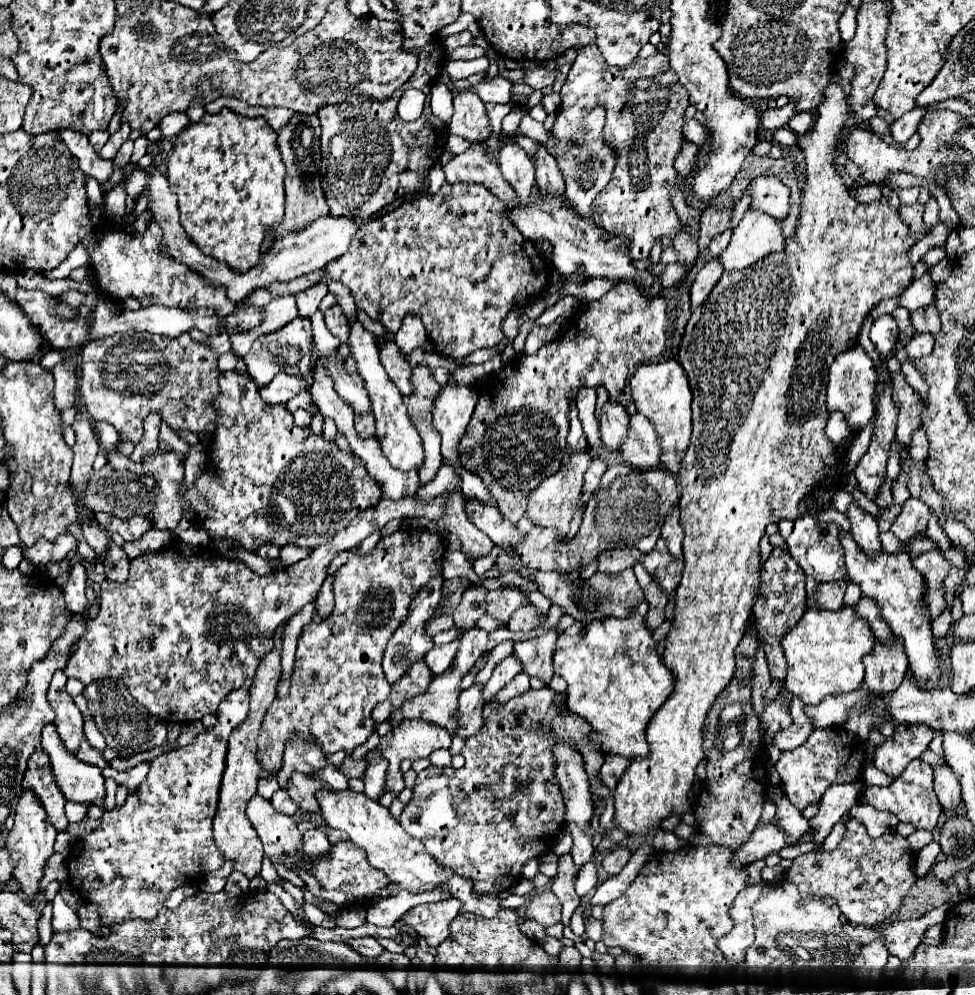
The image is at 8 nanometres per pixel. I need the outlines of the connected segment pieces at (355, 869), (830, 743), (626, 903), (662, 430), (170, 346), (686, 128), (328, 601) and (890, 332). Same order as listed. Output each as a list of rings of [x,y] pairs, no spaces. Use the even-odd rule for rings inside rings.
[[[343,842],[343,844],[337,844],[337,846],[331,846],[327,850],[327,854],[321,858],[321,860],[315,860],[313,866],[307,866],[309,874],[313,874],[321,888],[323,890],[343,890],[343,892],[351,892],[355,896],[355,902],[357,904],[369,904],[371,902],[371,896],[369,892],[377,892],[381,888],[387,886],[387,876],[375,868],[369,866],[367,862],[367,856],[365,852],[351,844],[351,842]]]
[[[827,728],[813,730],[809,740],[803,746],[799,746],[799,750],[783,752],[775,768],[781,774],[783,792],[797,810],[803,810],[811,804],[817,804],[829,786],[857,782],[863,774],[863,764],[865,742],[851,736],[845,728]]]
[[[683,846],[675,852],[657,852],[639,870],[625,894],[603,908],[603,942],[609,948],[623,948],[649,968],[725,968],[723,954],[715,942],[731,930],[727,910],[747,884],[747,870],[731,866],[733,850],[727,846]]]
[[[675,360],[643,364],[631,376],[629,386],[639,414],[647,416],[659,434],[661,450],[663,450],[661,466],[671,474],[677,474],[691,438],[691,388],[687,384],[687,376],[683,374],[683,368]]]
[[[115,334],[101,340],[91,340],[83,346],[83,374],[79,392],[85,400],[85,408],[93,420],[115,426],[121,440],[131,440],[137,444],[143,436],[143,418],[149,412],[159,412],[175,432],[189,430],[193,434],[209,434],[215,430],[217,414],[213,400],[219,394],[217,356],[209,346],[191,340],[189,334],[161,340],[163,344],[157,344],[153,338],[143,340],[139,334]]]
[[[686,119],[683,126],[683,135],[688,142],[702,147],[706,144],[708,130],[703,124],[698,123],[696,119]]]
[[[329,576],[323,582],[323,586],[321,586],[321,590],[319,590],[317,598],[315,598],[315,608],[317,608],[319,616],[323,616],[323,618],[327,618],[331,614],[331,610],[333,610],[333,592],[331,592],[331,582],[333,580],[331,578],[333,576]]]
[[[885,316],[873,322],[871,326],[871,342],[881,356],[889,356],[897,344],[897,322],[893,316]]]

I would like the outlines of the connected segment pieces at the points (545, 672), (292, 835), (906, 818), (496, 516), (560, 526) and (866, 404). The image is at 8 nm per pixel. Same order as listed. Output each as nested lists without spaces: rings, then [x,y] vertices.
[[[547,630],[541,638],[527,640],[527,642],[517,642],[515,644],[515,658],[523,664],[523,672],[527,676],[539,678],[545,686],[553,678],[551,670],[551,654],[555,650],[555,640],[557,640],[555,630]]]
[[[255,794],[249,804],[247,804],[247,818],[251,822],[251,826],[255,828],[263,848],[265,848],[265,856],[273,862],[273,864],[283,864],[289,870],[304,869],[306,864],[311,864],[316,858],[303,854],[303,834],[299,832],[295,820],[287,814],[275,812],[275,808],[271,806],[269,800],[261,798],[259,794]]]
[[[915,760],[903,770],[903,774],[887,788],[877,788],[877,786],[863,786],[859,794],[859,802],[871,804],[877,810],[887,810],[899,818],[899,822],[913,824],[915,828],[923,830],[933,830],[937,824],[937,818],[941,814],[941,806],[937,800],[937,794],[933,790],[933,768],[925,764],[923,760]]]
[[[475,498],[467,500],[467,516],[469,520],[483,532],[487,534],[497,546],[509,548],[509,546],[517,546],[519,540],[523,540],[523,536],[519,536],[517,526],[503,520],[497,506],[479,502]]]
[[[573,452],[569,456],[569,466],[561,466],[557,474],[551,478],[545,478],[529,496],[527,496],[527,510],[525,514],[541,528],[557,528],[559,536],[565,536],[569,532],[569,522],[573,518],[573,512],[579,506],[581,488],[583,488],[583,474],[591,462],[591,456],[587,452]]]
[[[857,344],[855,348],[839,354],[829,370],[829,384],[827,384],[827,410],[829,412],[843,412],[847,424],[853,432],[859,432],[867,426],[873,418],[873,390],[877,384],[877,372],[873,360],[865,354],[865,350]]]

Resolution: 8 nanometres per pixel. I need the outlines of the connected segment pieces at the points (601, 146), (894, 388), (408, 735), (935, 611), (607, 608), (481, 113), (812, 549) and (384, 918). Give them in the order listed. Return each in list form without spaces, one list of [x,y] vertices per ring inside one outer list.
[[[595,106],[581,122],[581,128],[585,130],[585,136],[581,140],[559,140],[553,136],[553,132],[549,132],[549,140],[543,144],[559,164],[559,170],[567,184],[569,202],[581,210],[579,214],[585,214],[587,218],[591,218],[591,204],[595,196],[607,186],[607,182],[611,180],[611,172],[615,168],[613,148],[607,146],[603,140],[603,126],[605,126],[605,108]]]
[[[903,374],[891,376],[891,400],[895,402],[899,410],[897,418],[897,440],[905,446],[909,446],[911,436],[917,428],[921,428],[921,414],[925,410],[919,396],[913,392],[913,388],[905,382]]]
[[[407,720],[407,722],[399,722],[391,728],[389,734],[381,736],[377,752],[381,758],[385,758],[389,762],[387,768],[387,776],[385,776],[385,792],[395,792],[395,796],[399,796],[399,792],[403,790],[403,782],[401,782],[401,770],[399,764],[407,758],[407,760],[417,760],[417,758],[427,758],[431,752],[439,750],[439,748],[449,748],[451,746],[451,734],[443,728],[431,726],[427,722],[419,722],[419,720]]]
[[[939,550],[919,554],[911,562],[913,562],[915,570],[919,570],[925,578],[925,584],[927,584],[927,592],[925,592],[927,612],[929,612],[929,618],[935,620],[947,608],[945,598],[943,598],[943,594],[945,594],[943,578],[947,576],[949,562],[941,556]]]
[[[627,568],[619,574],[601,574],[597,572],[591,580],[585,584],[581,580],[577,582],[567,582],[563,574],[559,572],[535,572],[533,574],[533,584],[537,584],[539,592],[545,594],[545,598],[551,600],[551,604],[561,606],[569,616],[573,616],[579,622],[591,622],[591,620],[601,620],[607,616],[625,616],[635,608],[639,602],[643,602],[643,590],[637,584],[637,578],[633,574],[633,568]]]
[[[461,90],[461,94],[453,100],[453,106],[455,114],[447,124],[449,134],[463,136],[465,140],[471,140],[475,144],[489,140],[491,126],[487,110],[473,90]]]
[[[817,516],[797,518],[797,520],[783,520],[779,522],[779,530],[783,540],[787,542],[787,550],[793,560],[803,568],[807,576],[823,582],[841,582],[847,576],[845,562],[843,562],[843,548],[839,546],[839,528],[833,522],[817,522]]]
[[[405,890],[375,902],[369,908],[367,914],[367,922],[369,924],[377,924],[377,926],[393,926],[407,910],[411,910],[417,904],[427,904],[427,902],[437,902],[437,900],[445,900],[447,894],[441,890],[433,890],[433,892],[423,892],[423,894],[407,894]]]

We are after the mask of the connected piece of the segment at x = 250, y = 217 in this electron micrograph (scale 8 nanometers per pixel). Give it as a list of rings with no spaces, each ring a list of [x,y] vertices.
[[[223,108],[219,114],[205,114],[201,122],[189,124],[175,138],[167,160],[169,186],[171,192],[177,194],[181,226],[187,230],[187,236],[203,254],[225,262],[235,272],[247,272],[257,264],[263,240],[271,236],[273,228],[283,220],[285,166],[275,142],[277,134],[263,118],[241,118]]]

